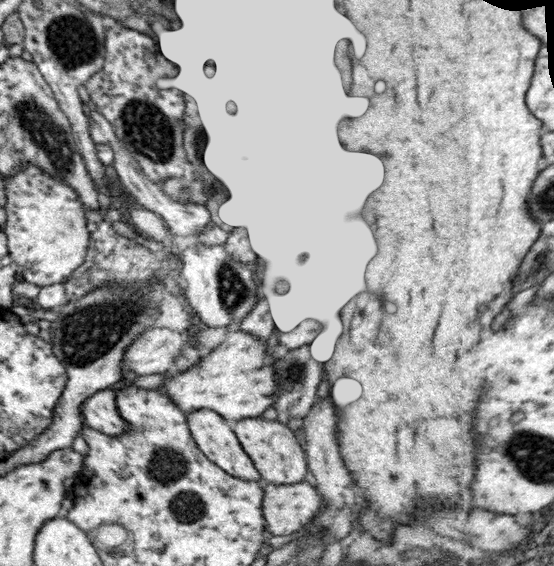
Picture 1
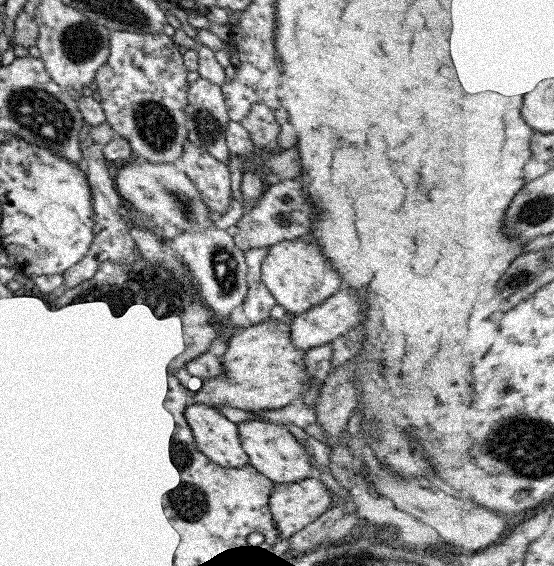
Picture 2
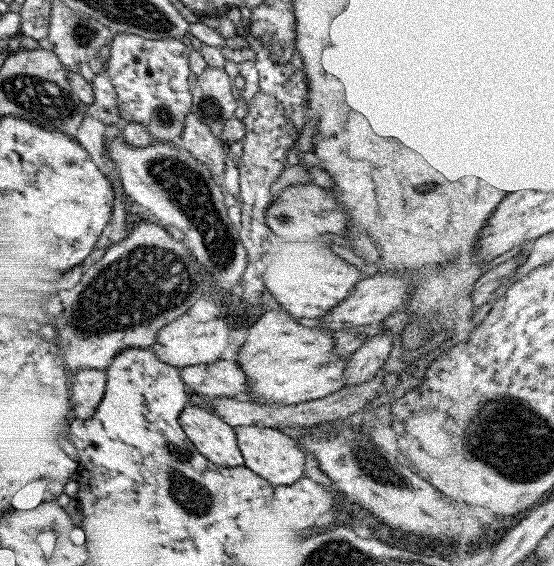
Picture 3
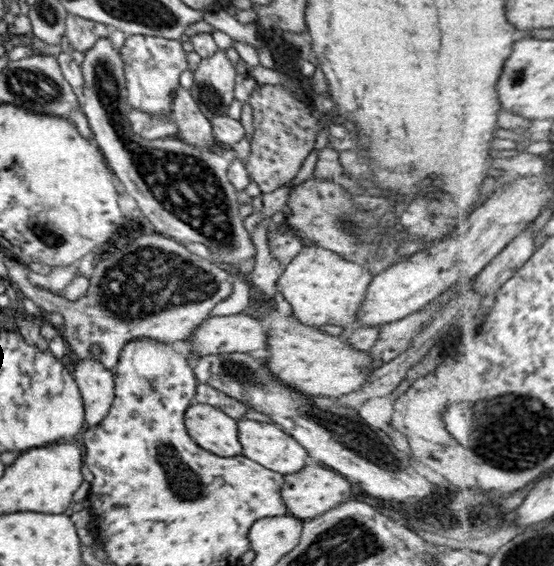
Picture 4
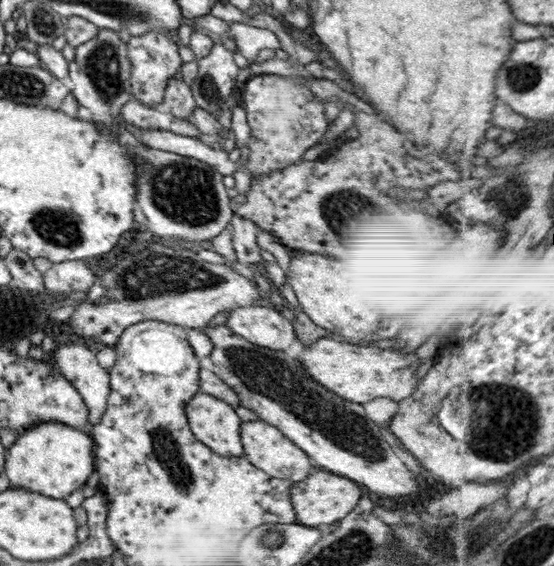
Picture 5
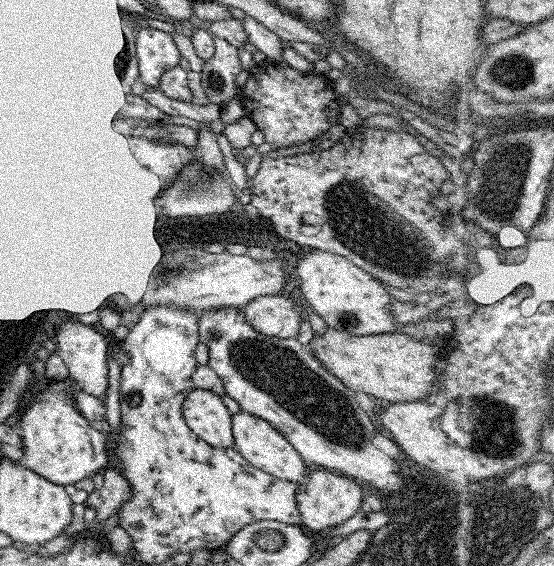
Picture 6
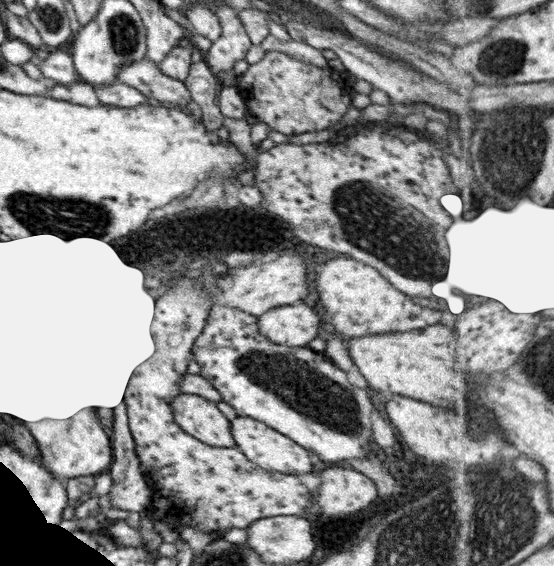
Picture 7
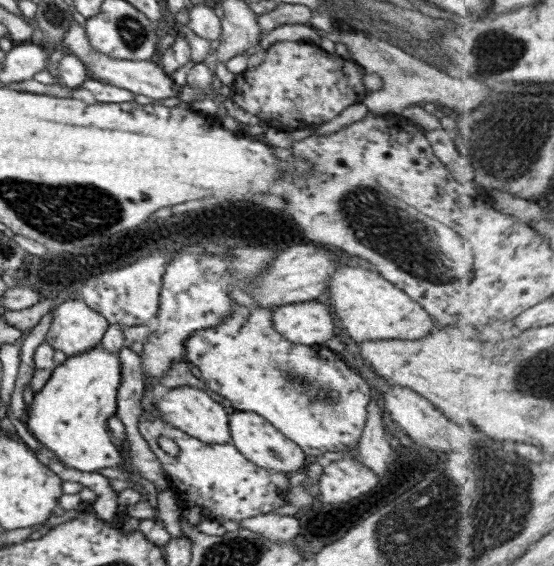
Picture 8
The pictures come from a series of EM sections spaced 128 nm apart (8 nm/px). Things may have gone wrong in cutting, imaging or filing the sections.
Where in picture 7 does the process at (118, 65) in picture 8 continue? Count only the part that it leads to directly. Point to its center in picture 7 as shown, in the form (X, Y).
(145, 77)

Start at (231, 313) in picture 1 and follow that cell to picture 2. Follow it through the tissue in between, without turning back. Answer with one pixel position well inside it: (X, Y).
(217, 265)

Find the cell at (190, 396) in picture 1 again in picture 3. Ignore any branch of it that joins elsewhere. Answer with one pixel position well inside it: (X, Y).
(290, 364)

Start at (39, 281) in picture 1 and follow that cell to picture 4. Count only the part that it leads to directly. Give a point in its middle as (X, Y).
(44, 195)

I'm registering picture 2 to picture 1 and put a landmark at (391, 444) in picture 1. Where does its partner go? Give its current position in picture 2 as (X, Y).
(393, 446)

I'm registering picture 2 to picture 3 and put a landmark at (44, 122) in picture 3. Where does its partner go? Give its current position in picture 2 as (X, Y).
(40, 126)

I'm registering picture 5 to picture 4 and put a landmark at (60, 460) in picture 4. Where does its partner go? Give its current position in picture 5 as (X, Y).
(59, 452)

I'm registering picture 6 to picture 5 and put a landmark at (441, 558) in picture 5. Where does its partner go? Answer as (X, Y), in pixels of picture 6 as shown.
(442, 565)

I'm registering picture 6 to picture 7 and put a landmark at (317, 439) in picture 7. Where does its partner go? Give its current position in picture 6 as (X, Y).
(308, 438)

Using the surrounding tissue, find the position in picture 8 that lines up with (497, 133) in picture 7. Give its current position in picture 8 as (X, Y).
(497, 132)

